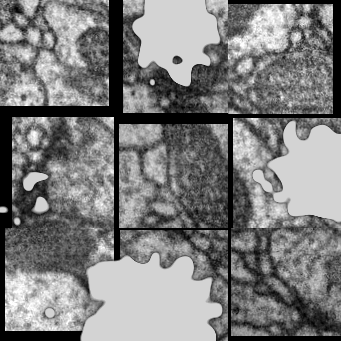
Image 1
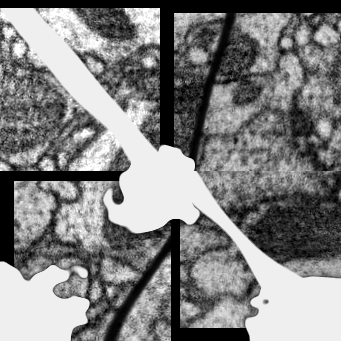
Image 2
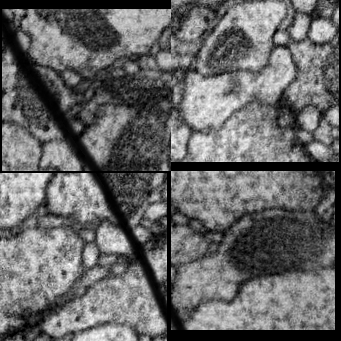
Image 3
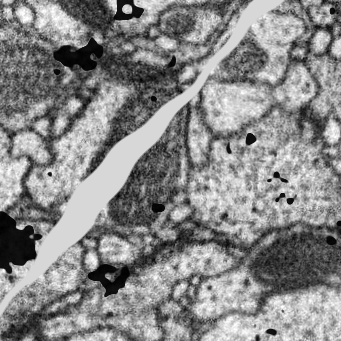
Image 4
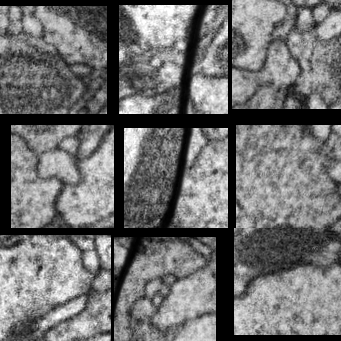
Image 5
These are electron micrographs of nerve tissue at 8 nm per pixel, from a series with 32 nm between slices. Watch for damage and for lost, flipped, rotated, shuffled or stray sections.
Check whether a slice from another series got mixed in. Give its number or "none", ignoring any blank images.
none

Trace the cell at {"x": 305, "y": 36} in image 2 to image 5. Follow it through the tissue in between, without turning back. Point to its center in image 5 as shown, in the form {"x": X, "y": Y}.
{"x": 304, "y": 15}

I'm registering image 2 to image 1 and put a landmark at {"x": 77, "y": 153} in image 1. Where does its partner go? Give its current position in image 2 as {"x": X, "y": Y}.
{"x": 277, "y": 151}

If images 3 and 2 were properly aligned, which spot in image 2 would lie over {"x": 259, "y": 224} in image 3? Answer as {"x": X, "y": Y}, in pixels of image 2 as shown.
{"x": 277, "y": 212}

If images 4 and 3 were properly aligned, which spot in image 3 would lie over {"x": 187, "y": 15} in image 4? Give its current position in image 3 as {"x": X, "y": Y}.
{"x": 182, "y": 10}

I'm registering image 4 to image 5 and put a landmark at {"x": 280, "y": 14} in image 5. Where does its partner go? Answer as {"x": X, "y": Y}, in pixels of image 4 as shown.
{"x": 298, "y": 30}

